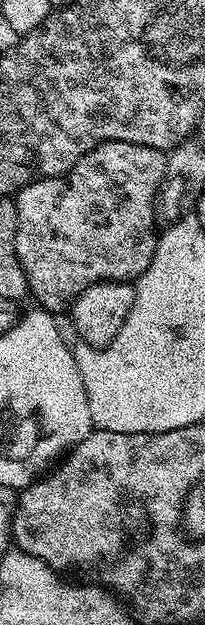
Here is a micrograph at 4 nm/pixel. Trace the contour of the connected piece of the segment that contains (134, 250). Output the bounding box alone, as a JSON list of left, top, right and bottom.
[16,142,166,312]

